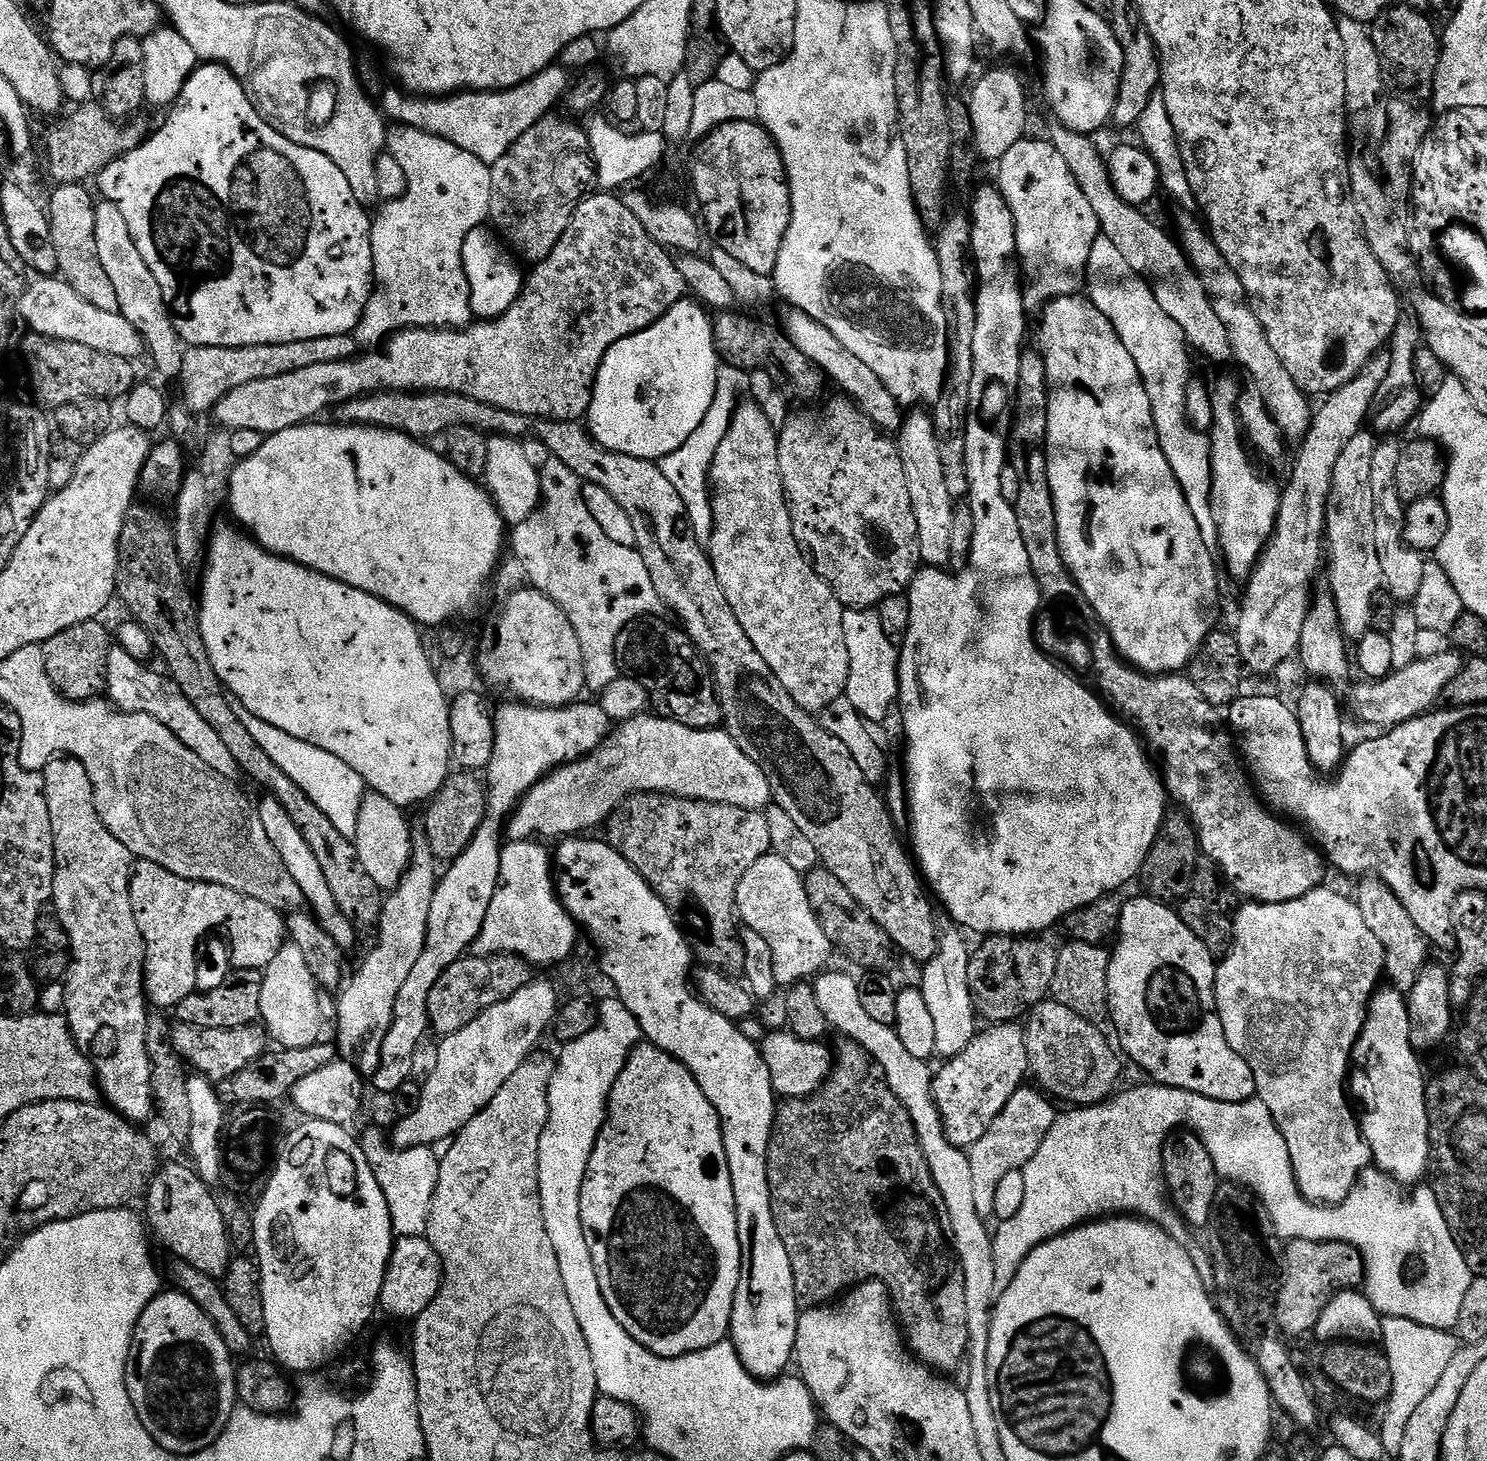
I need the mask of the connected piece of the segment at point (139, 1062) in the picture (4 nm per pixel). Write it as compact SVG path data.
M53 758L42 770L42 775L56 851L56 873L50 904L51 907L56 907L53 908L54 914L68 931L70 949L68 975L62 981L62 1012L76 1044L96 1069L98 1088L102 1096L105 1096L103 1099L107 1107L120 1113L129 1122L152 1120L152 1067L150 1054L146 1050L150 1012L149 1009L144 1009L144 939L138 930L138 922L134 922L134 906L130 902L134 857L129 848L122 846L122 842L118 842L118 838L114 838L114 834L106 830L102 818L98 818L98 810L94 806L96 796L92 793L92 783L81 760Z

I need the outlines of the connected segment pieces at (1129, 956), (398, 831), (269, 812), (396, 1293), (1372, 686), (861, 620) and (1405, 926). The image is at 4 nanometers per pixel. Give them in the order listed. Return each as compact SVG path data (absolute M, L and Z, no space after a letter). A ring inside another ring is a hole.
M1140 894L1137 900L1127 901L1120 915L1120 931L1118 939L1115 941L1116 949L1113 947L1108 961L1108 1012L1112 1016L1112 1024L1116 1027L1116 1036L1120 1039L1119 1047L1124 1047L1123 1055L1133 1060L1142 1071L1145 1077L1151 1078L1155 1083L1165 1084L1178 1090L1190 1090L1194 1094L1202 1094L1206 1098L1214 1098L1218 1102L1246 1102L1256 1096L1256 1083L1254 1074L1250 1066L1237 1052L1226 1042L1226 1034L1222 1030L1220 1016L1216 1012L1216 966L1217 961L1212 960L1213 953L1207 948L1198 937L1186 926L1186 922L1181 918L1179 911L1175 907L1169 906L1163 900L1153 900L1147 894Z
M368 790L362 798L362 806L358 810L358 830L354 843L358 850L358 862L374 878L374 882L382 890L397 888L400 879L406 874L412 862L412 836L408 826L405 809L400 808L390 798L382 798L382 794Z
M265 795L263 799L264 801L259 801L258 811L262 818L262 826L270 838L270 843L274 845L274 850L278 850L282 862L286 862L286 870L290 870L294 882L298 882L298 890L302 890L305 905L310 909L311 915L320 921L326 934L330 934L330 938L334 938L338 947L348 950L348 947L356 940L357 925L340 913L338 902L334 902L334 893L330 891L330 882L326 882L326 874L322 874L322 866L318 866L318 858L314 858L314 850L310 850L306 838L302 838L298 826L294 826L290 814L286 814L282 802L278 802L269 795Z
M402 1236L392 1245L392 1257L382 1282L382 1294L378 1305L381 1313L396 1320L414 1322L438 1298L440 1286L444 1282L444 1268L440 1265L434 1246L423 1236Z
M1451 650L1432 658L1416 659L1406 669L1393 671L1385 680L1360 682L1352 692L1352 712L1364 724L1373 724L1376 730L1387 730L1398 724L1405 724L1415 716L1435 709L1442 690L1458 675L1466 663L1459 651Z
M849 608L842 618L842 626L846 634L846 650L850 654L846 699L865 720L884 720L888 716L888 707L897 703L900 694L900 657L897 645L886 638L879 611Z
M1364 878L1354 893L1354 899L1358 910L1362 910L1362 918L1366 921L1366 927L1374 933L1374 938L1384 951L1384 972L1390 979L1391 987L1398 992L1407 994L1418 982L1418 974L1429 963L1428 948L1429 941L1425 940L1423 934L1414 926L1414 920L1410 914L1406 914L1406 906L1394 894L1390 886L1386 886L1379 878Z

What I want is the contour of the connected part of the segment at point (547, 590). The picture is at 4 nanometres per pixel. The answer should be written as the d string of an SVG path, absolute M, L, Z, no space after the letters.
M548 459L540 468L539 474L542 506L533 511L527 520L511 529L510 552L512 548L517 562L524 567L524 572L528 575L527 583L546 594L546 598L554 601L570 618L570 626L574 626L574 634L578 634L578 646L582 646L587 691L599 694L618 675L618 634L622 634L624 627L633 620L659 613L656 611L661 611L662 601L658 590L654 590L654 582L650 582L650 572L646 570L646 562L642 562L642 554L630 546L618 546L618 542L612 541L602 531L602 526L598 526L598 522L591 517L583 485L580 476L574 474L564 462Z

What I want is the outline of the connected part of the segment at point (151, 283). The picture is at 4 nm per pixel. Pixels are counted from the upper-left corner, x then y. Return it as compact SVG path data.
M101 199L94 214L94 240L98 242L98 262L102 262L102 270L110 278L114 290L118 294L120 312L142 334L147 355L152 355L156 368L166 379L175 381L179 377L182 366L186 363L186 348L172 321L168 304L164 301L162 286L150 274L150 266L142 262L142 254L138 254L138 246L134 246L134 238L130 238L130 226L126 226L126 218L122 218L122 210L109 200Z

